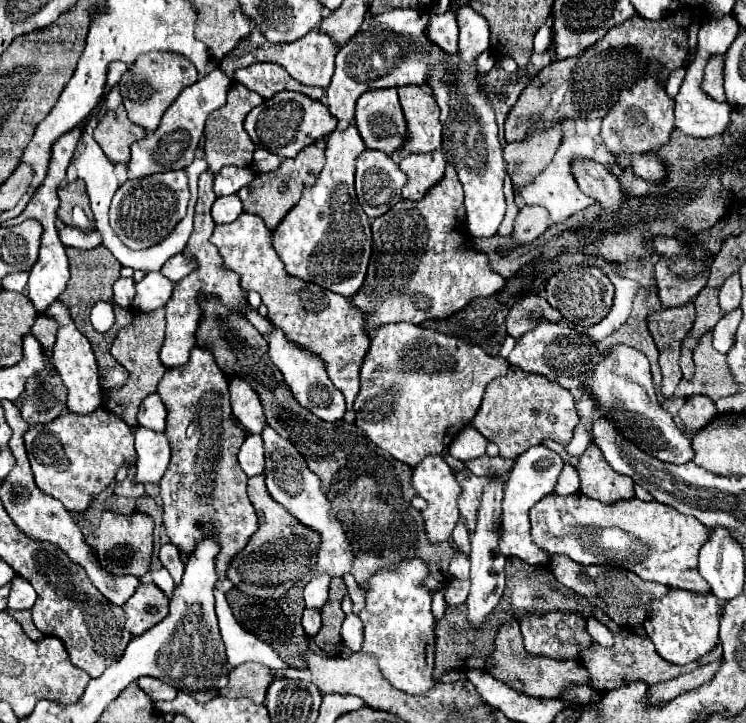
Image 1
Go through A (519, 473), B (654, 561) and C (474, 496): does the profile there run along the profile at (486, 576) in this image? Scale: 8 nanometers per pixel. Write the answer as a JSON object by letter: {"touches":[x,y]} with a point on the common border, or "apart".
{"A":{"touches":[500,519]},"B":"apart","C":{"touches":[480,505]}}

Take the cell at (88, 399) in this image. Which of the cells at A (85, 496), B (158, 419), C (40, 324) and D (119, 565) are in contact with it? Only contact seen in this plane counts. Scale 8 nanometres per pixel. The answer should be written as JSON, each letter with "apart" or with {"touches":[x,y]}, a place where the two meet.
{"A":{"touches":[84,413]},"B":"apart","C":{"touches":[56,334]},"D":"apart"}

